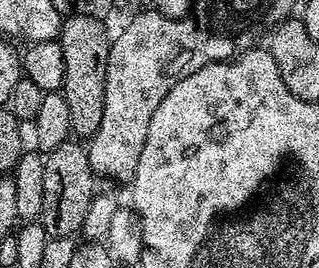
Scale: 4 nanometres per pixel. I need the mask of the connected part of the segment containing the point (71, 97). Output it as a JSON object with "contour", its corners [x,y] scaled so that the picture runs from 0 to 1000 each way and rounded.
{"contour":[[[210,60],[194,82],[194,123],[179,142],[188,187],[201,187],[201,306],[194,362],[213,381],[213,455],[235,511],[279,515],[313,485],[313,440],[326,440],[326,291],[339,276],[339,187],[351,119],[329,104],[329,86],[273,60]]]}

